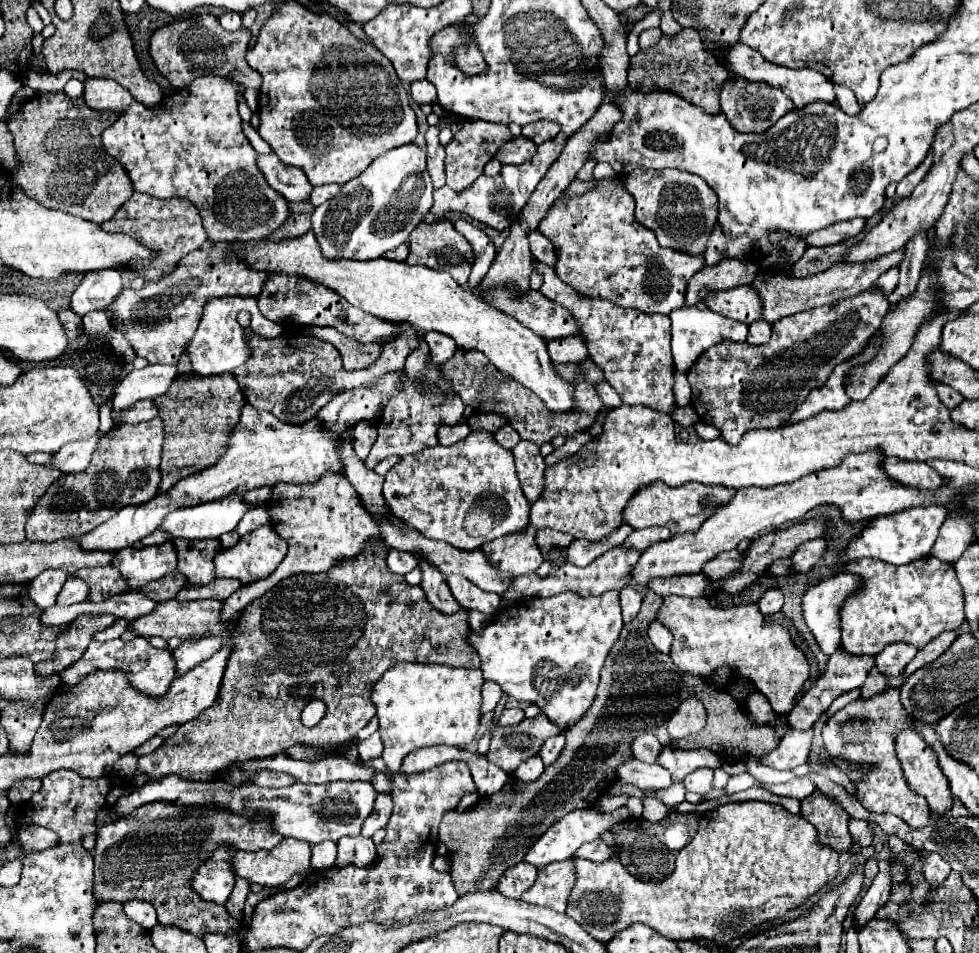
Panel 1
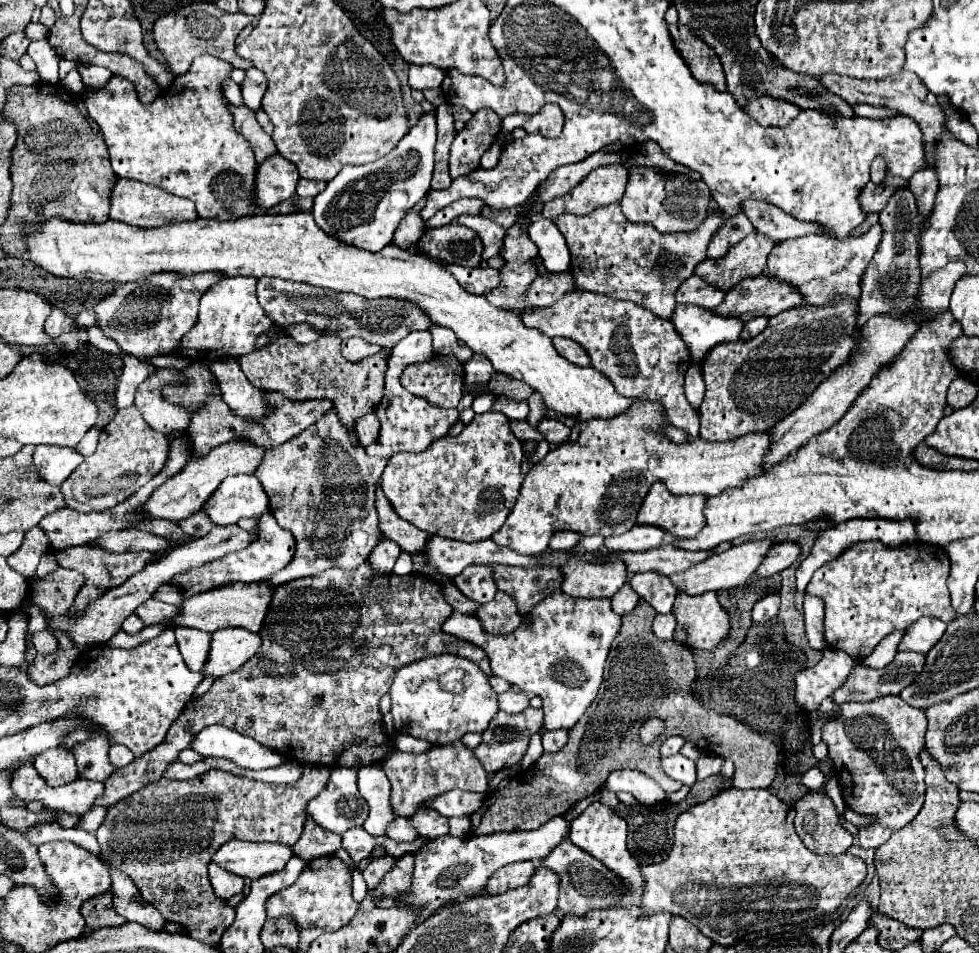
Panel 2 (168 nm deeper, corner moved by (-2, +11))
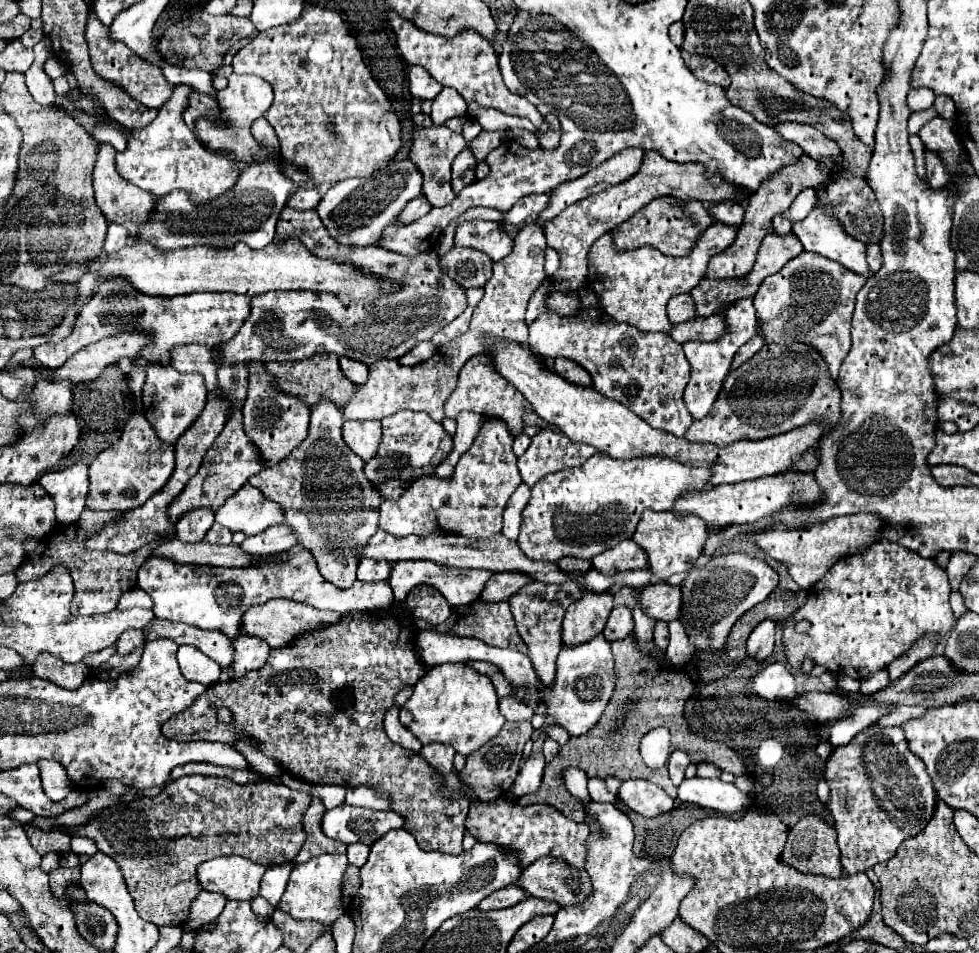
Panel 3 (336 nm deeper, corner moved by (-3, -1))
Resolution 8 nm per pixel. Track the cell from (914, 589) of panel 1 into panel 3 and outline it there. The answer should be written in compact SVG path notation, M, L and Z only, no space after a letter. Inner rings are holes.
M880 541L864 555L840 559L808 591L804 607L784 621L788 665L798 669L810 657L812 663L824 665L834 675L862 679L904 655L922 633L946 635L952 631L956 617L948 603L950 591L948 575L934 559L924 559L898 543ZM802 619L812 623L808 633L794 631L794 623Z

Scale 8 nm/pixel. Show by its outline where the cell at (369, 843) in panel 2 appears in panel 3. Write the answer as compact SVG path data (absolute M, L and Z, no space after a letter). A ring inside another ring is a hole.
M354 843L354 845L348 845L348 861L350 865L354 867L362 867L368 859L368 845L364 843Z

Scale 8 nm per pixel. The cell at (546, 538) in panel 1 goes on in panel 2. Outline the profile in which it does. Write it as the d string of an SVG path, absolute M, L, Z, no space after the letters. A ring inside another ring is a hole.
M559 531L559 535L551 537L549 547L555 549L555 551L569 551L579 543L579 539L581 537L577 537L573 531Z

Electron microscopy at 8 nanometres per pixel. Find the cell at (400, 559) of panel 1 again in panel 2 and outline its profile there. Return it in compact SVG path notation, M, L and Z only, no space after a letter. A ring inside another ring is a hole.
M381 539L375 545L375 549L369 553L371 569L381 575L389 575L393 571L393 565L395 565L399 553L401 553L401 549L397 543L391 543L391 539Z

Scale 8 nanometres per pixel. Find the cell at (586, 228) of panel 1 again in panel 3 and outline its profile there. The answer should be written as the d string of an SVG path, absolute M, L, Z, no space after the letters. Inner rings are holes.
M714 221L700 239L696 241L696 247L680 259L672 259L656 251L654 247L638 247L636 251L616 251L612 233L602 235L588 253L588 281L586 287L598 297L600 307L614 319L624 321L640 331L672 331L672 321L668 319L666 305L672 295L690 293L700 279L706 275L708 259L720 251L724 251L728 245L734 243L736 227L728 227L720 221Z

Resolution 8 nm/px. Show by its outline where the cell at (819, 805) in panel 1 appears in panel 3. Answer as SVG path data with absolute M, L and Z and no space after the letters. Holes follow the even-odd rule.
M804 815L790 829L782 859L784 859L784 863L792 865L794 869L798 869L802 873L826 875L826 877L840 877L842 875L840 853L838 853L838 845L836 845L836 829L832 825L828 825L824 819L820 819L818 815Z

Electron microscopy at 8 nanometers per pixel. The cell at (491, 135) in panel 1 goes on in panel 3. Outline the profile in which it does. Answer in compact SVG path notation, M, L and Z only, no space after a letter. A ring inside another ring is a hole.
M464 149L456 155L452 163L452 189L454 193L460 193L466 185L476 181L476 157L472 155L472 149Z

